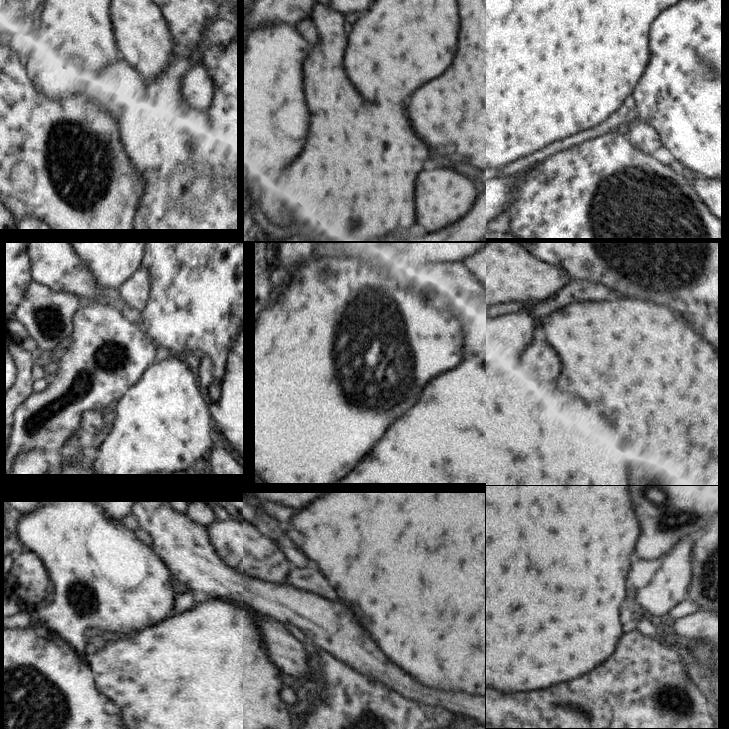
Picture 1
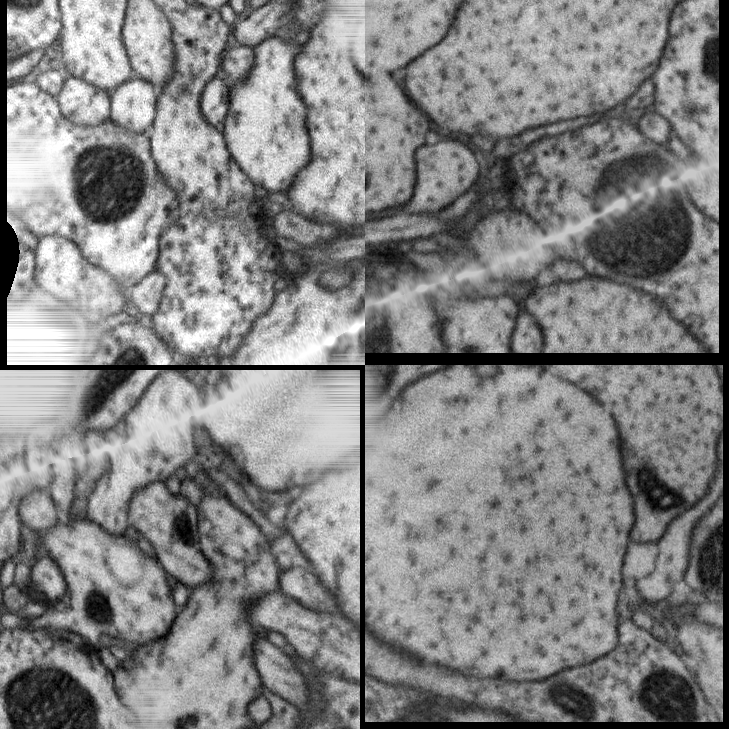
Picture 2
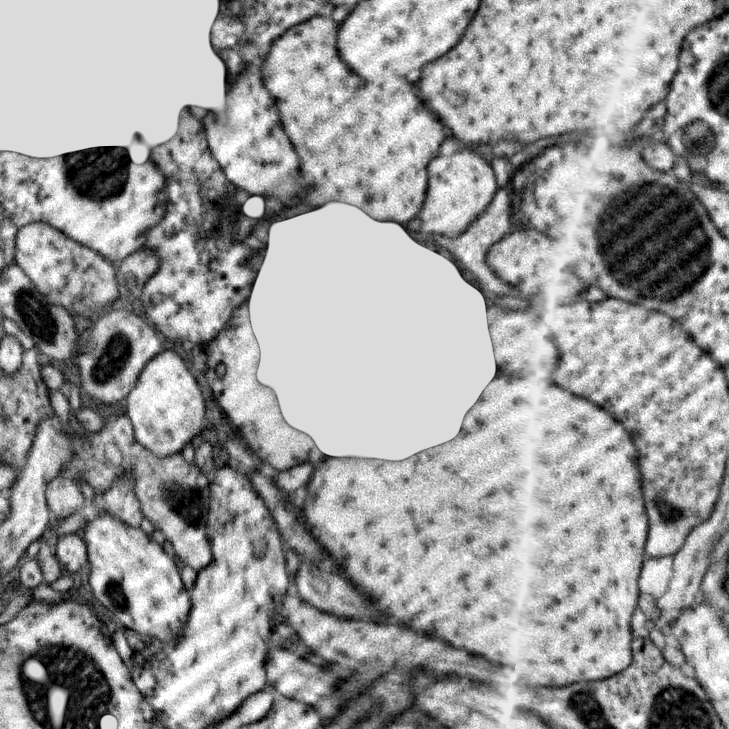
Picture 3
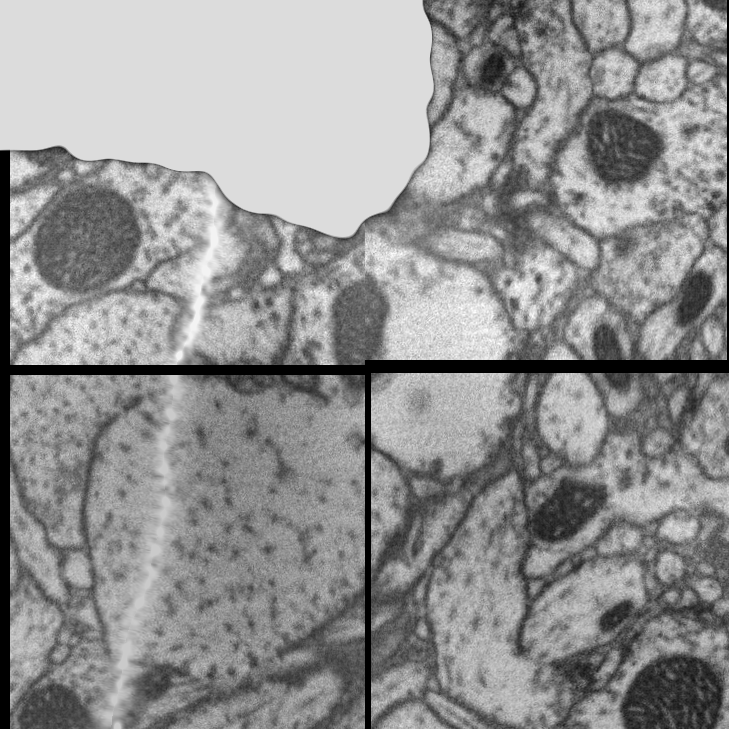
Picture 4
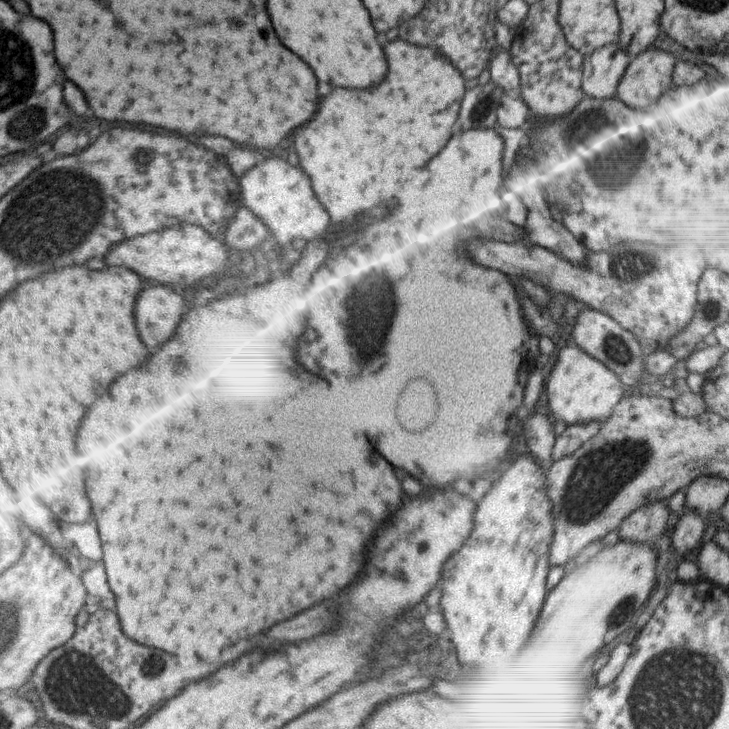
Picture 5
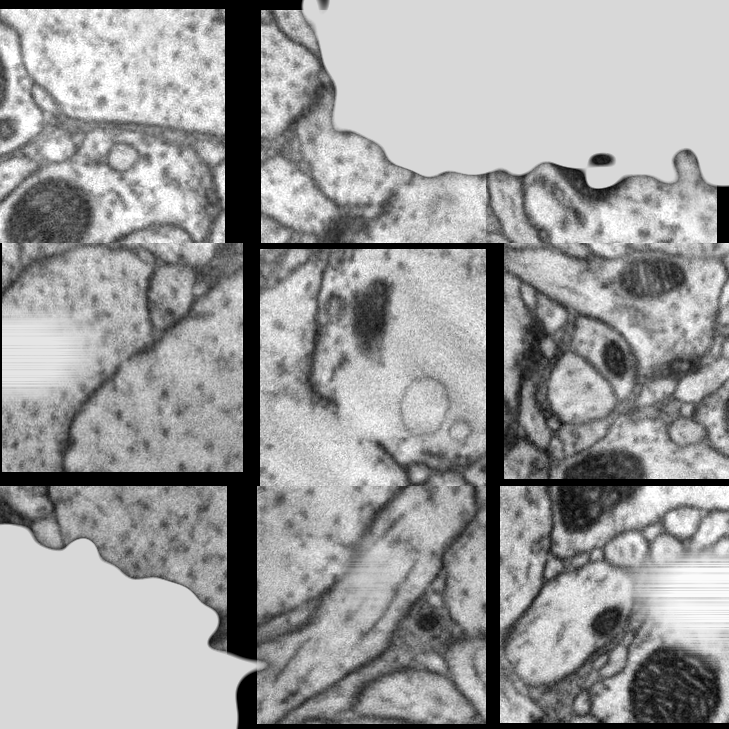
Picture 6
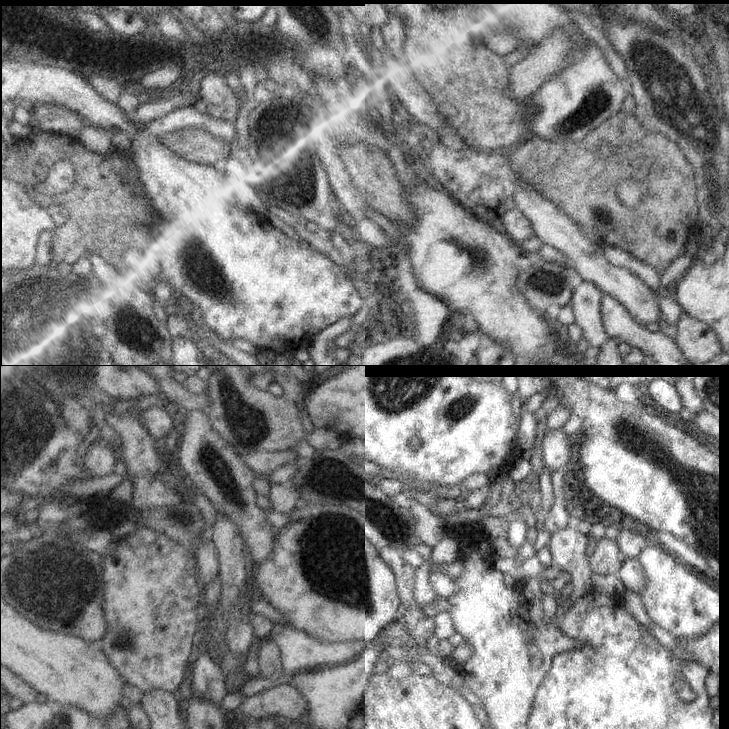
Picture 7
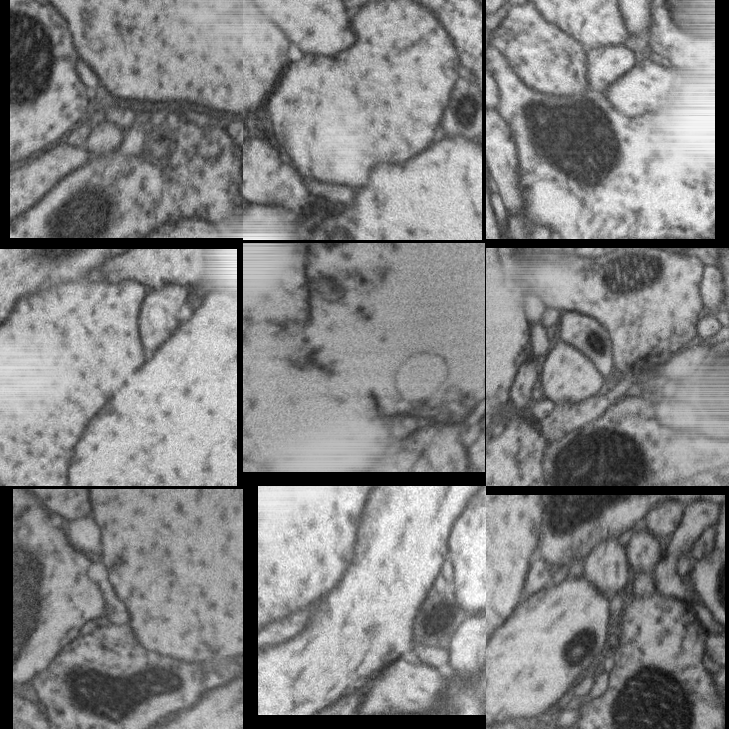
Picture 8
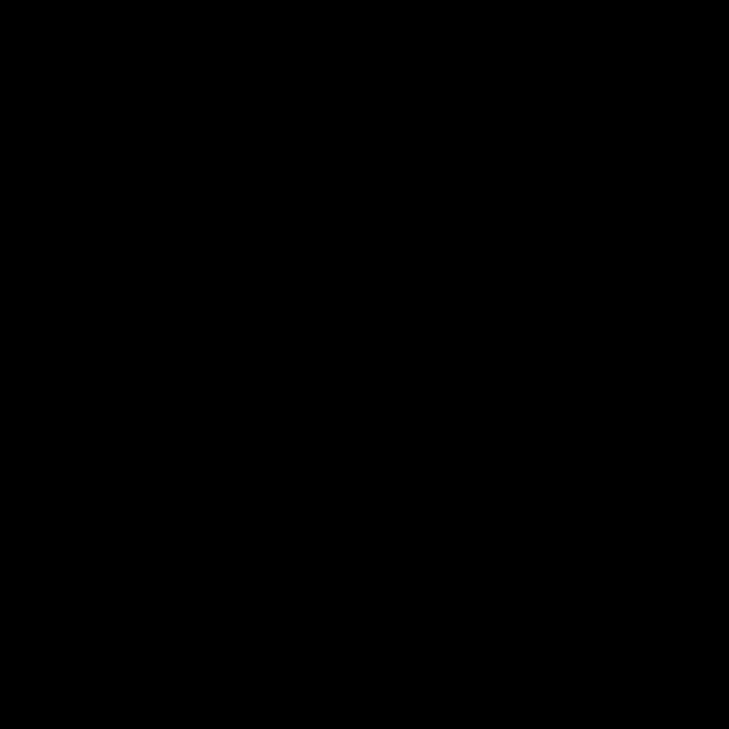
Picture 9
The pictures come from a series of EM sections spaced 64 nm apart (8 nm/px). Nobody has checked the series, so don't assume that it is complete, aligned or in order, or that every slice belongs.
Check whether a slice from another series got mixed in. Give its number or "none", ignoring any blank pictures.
7

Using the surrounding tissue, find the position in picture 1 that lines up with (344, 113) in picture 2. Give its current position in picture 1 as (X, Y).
(340, 116)

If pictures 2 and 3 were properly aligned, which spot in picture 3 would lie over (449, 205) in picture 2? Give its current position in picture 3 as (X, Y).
(461, 224)

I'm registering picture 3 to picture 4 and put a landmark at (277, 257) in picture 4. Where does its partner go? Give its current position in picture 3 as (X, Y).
(463, 266)

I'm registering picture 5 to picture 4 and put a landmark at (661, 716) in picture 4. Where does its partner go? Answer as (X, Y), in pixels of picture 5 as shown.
(665, 710)

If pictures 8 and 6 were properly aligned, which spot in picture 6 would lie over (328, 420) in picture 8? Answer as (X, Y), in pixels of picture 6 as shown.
(344, 463)

